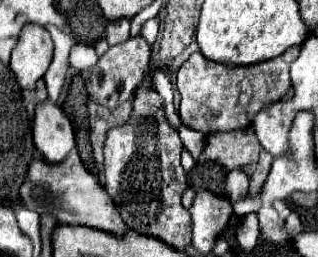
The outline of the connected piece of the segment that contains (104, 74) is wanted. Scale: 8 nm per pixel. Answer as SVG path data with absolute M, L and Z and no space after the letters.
M141 33L129 37L127 41L115 45L115 47L109 47L109 51L99 59L99 63L93 67L93 71L89 75L89 81L87 81L89 97L111 109L117 107L119 103L123 103L125 99L129 99L133 89L137 87L137 83L143 79L143 73L147 71L149 55L151 55L149 43Z

